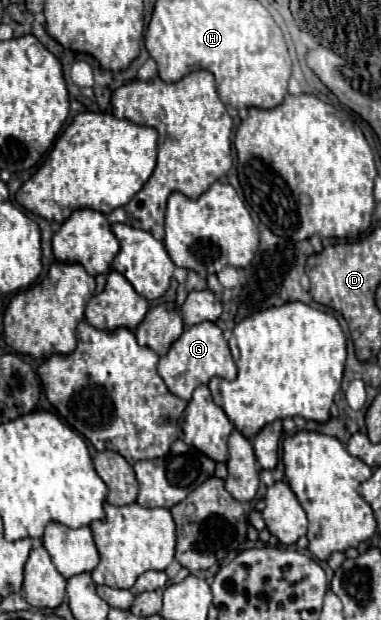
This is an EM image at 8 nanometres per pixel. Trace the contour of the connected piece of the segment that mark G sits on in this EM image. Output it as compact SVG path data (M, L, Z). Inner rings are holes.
M200 322L196 326L188 326L184 334L170 346L168 354L164 354L158 362L158 374L166 382L172 394L190 400L192 392L200 384L208 384L212 376L220 376L226 380L236 378L236 364L232 360L228 342L222 336L222 330L216 322Z

